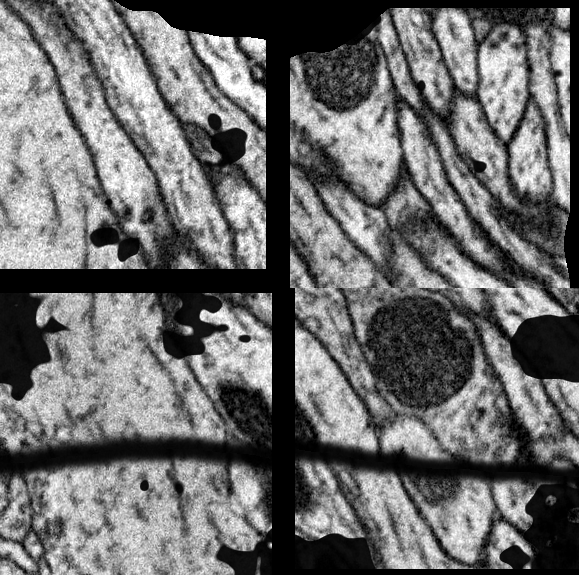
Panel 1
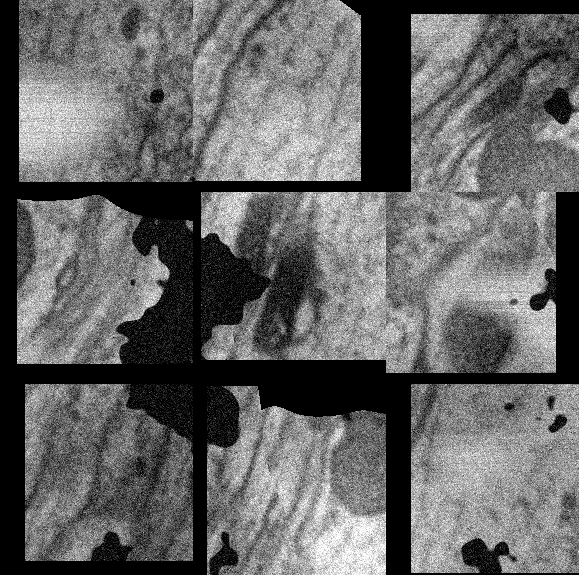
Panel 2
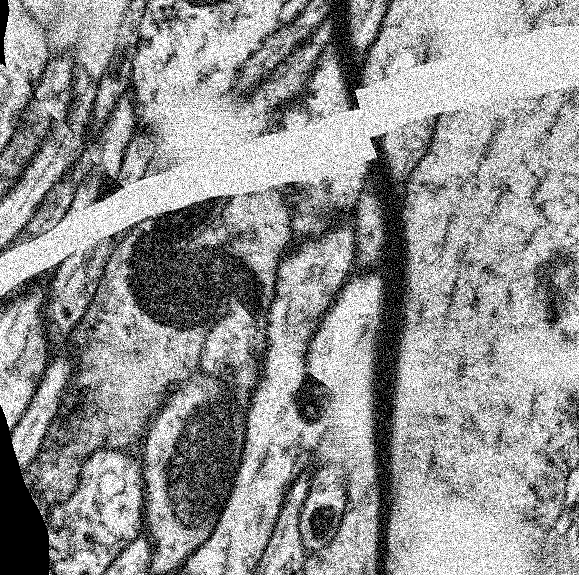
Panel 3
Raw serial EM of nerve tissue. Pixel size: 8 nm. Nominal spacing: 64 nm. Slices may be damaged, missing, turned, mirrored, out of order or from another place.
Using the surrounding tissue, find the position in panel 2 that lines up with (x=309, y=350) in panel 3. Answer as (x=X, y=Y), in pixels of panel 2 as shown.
(x=210, y=204)

